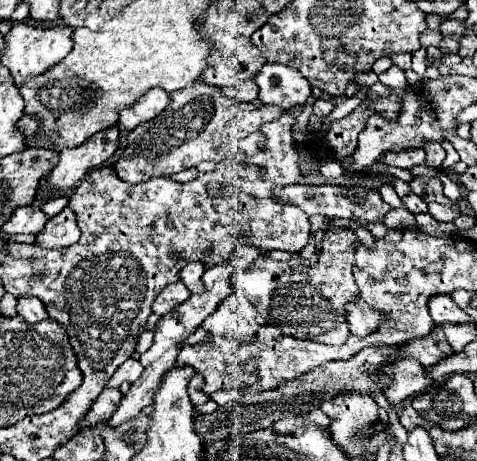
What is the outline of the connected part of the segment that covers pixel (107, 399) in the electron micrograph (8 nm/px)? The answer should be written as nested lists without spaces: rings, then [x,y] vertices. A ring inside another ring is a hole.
[[[105,388],[99,398],[93,402],[89,416],[85,416],[85,424],[81,424],[81,430],[89,430],[91,426],[95,426],[101,420],[109,420],[109,416],[113,414],[113,410],[117,408],[121,400],[121,392],[119,388]]]

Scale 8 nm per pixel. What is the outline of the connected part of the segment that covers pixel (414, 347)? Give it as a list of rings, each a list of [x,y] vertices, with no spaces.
[[[434,325],[433,330],[425,338],[415,338],[409,340],[407,344],[403,344],[399,348],[399,354],[403,358],[415,358],[419,360],[425,368],[435,366],[437,362],[441,362],[443,358],[452,355],[454,352],[445,340],[443,332],[437,325]]]

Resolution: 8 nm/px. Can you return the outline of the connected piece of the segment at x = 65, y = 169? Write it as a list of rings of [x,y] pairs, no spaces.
[[[107,128],[91,136],[85,144],[77,148],[67,148],[59,152],[59,164],[51,170],[47,182],[57,190],[73,190],[89,170],[103,164],[117,150],[117,128]]]

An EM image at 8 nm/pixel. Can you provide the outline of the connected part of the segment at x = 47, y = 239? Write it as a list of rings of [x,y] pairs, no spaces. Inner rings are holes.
[[[65,208],[61,214],[47,220],[43,232],[37,236],[37,244],[45,248],[65,248],[79,240],[77,214],[73,208]]]

